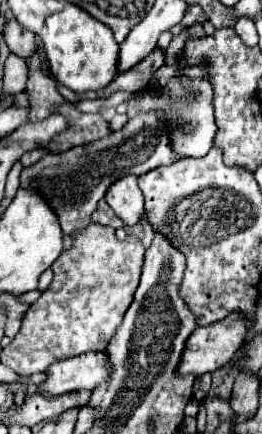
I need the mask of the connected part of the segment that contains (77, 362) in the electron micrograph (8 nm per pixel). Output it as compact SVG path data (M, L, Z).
M101 351L83 353L67 361L57 361L45 371L47 379L39 383L37 393L43 397L59 397L77 389L95 389L99 383L107 381L107 357Z

